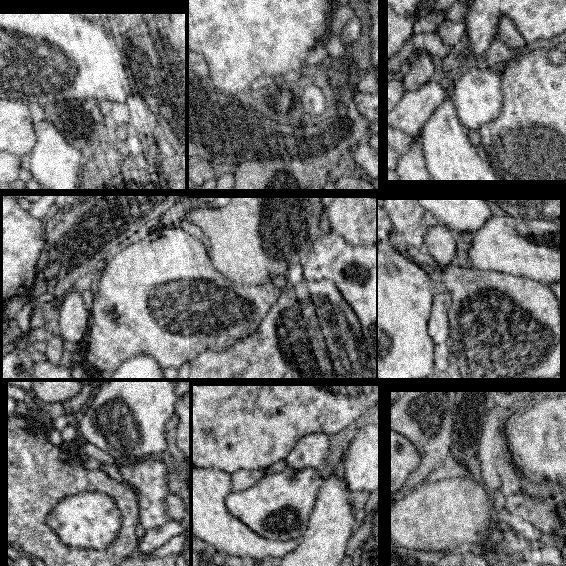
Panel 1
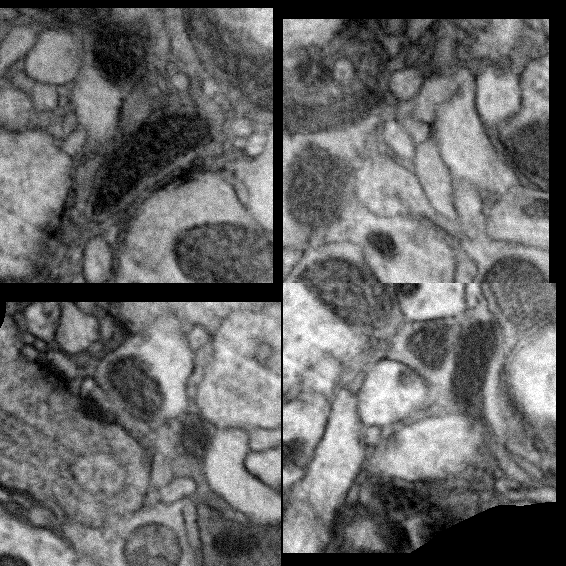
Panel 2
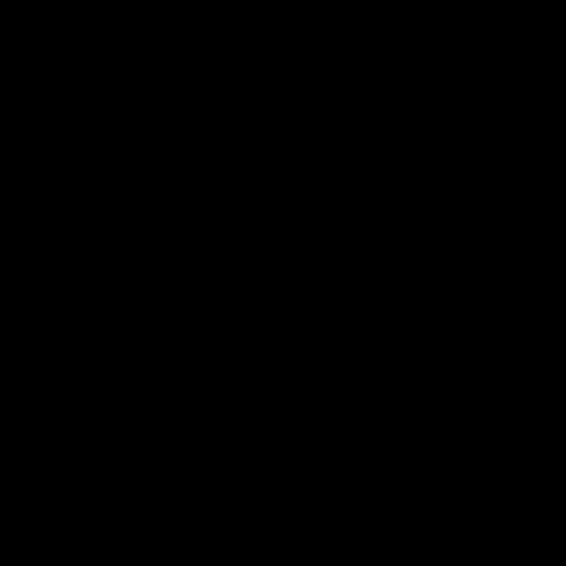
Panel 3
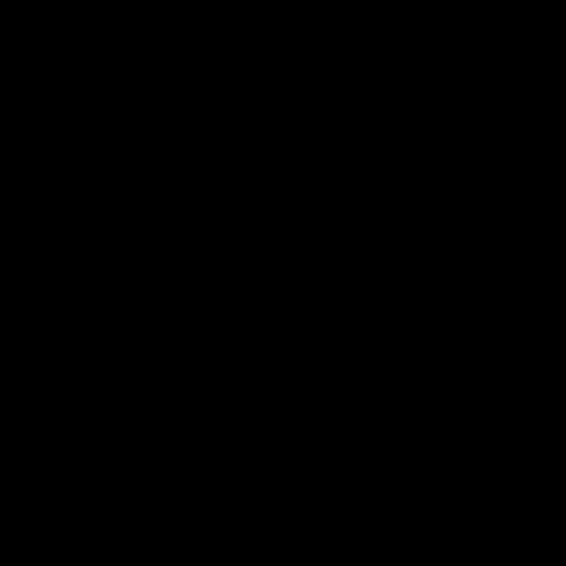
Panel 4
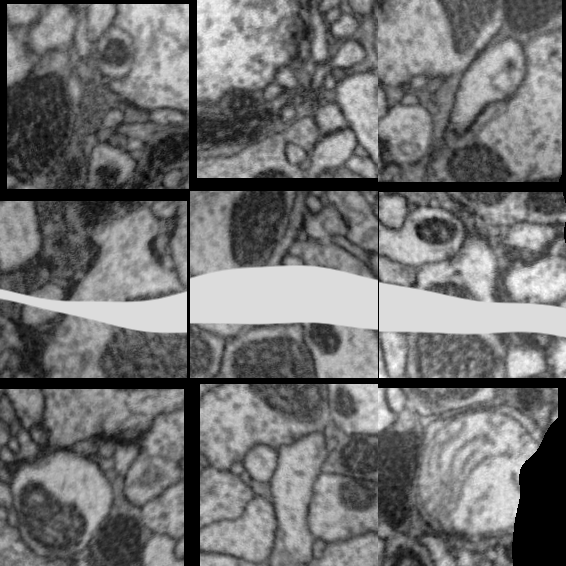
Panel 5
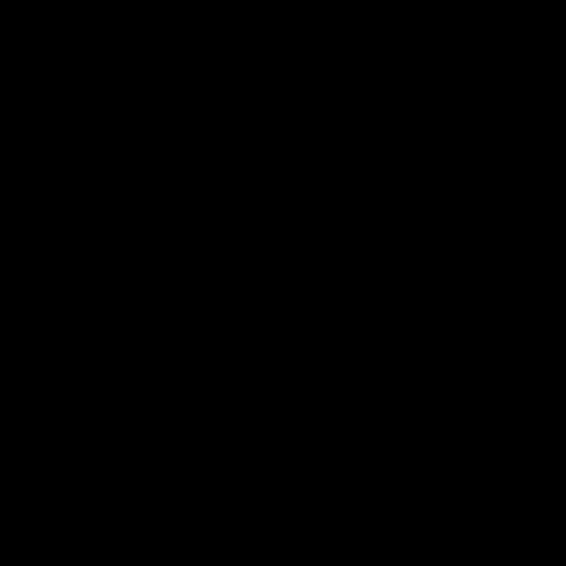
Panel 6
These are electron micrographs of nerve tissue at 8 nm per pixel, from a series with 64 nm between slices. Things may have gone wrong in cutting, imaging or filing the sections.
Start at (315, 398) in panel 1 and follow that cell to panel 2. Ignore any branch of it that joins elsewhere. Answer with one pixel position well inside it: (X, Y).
(333, 298)

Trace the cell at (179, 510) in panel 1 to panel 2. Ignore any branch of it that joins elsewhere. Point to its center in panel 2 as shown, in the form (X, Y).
(181, 466)

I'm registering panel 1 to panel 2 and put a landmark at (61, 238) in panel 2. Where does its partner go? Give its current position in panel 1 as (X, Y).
(36, 301)

